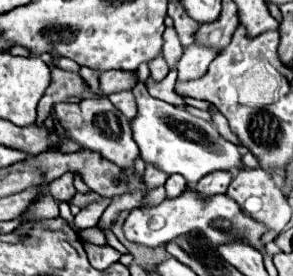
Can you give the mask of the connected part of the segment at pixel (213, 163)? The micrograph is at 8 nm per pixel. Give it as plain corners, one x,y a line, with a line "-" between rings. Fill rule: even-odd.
140,64
138,84
132,88
136,96
136,104
138,104
138,116
130,124
134,132
134,140
138,140
142,158
148,164
158,166
166,174
182,174
192,186
198,184
198,180
210,172
216,172
216,170
230,172
230,170
244,168
240,148
228,142
226,138
222,138
218,130
214,128
214,124
200,120
182,108
176,108
158,98
152,98
144,84
148,76
150,76
148,64

